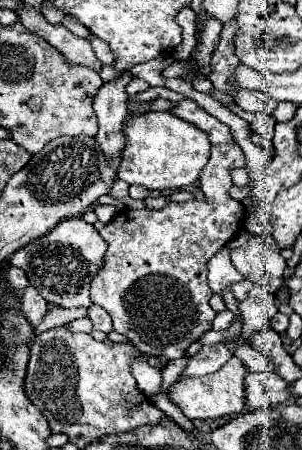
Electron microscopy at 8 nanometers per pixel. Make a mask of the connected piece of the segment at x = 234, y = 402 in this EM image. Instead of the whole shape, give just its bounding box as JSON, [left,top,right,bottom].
[165,357,247,419]

